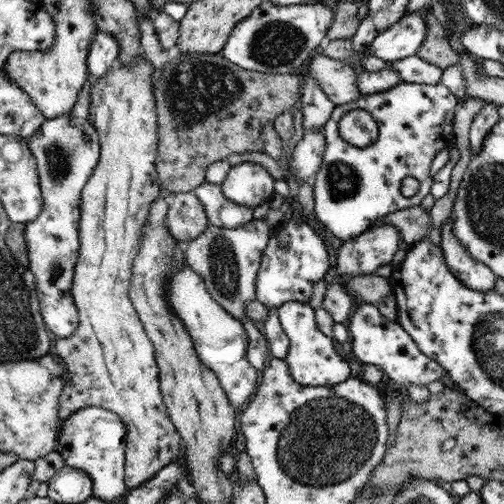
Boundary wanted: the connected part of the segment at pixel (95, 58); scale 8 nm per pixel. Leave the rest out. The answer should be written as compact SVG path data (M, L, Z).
M96 31L87 57L87 68L92 73L92 84L116 66L120 50L118 39L112 33Z

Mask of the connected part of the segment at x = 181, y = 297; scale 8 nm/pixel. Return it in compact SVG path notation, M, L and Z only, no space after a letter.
M184 264L176 268L174 276L166 282L166 299L172 311L178 315L178 320L184 323L190 333L198 359L218 377L220 386L231 405L241 411L255 394L258 384L258 369L255 369L247 359L248 333L244 323L234 318L222 308L207 291L206 284L200 274Z

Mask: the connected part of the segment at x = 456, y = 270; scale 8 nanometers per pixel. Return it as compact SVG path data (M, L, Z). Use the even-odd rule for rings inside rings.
M452 218L443 224L440 248L443 250L445 262L450 272L460 279L460 282L478 292L495 290L496 275L486 264L474 260L462 244L452 234Z

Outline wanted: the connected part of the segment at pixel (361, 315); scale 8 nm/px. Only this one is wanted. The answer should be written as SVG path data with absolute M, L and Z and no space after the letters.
M356 303L348 322L350 334L350 350L352 354L364 362L374 364L388 378L408 386L417 384L428 386L430 382L442 380L442 375L448 375L446 370L430 357L427 357L414 342L414 339L397 323L382 316L377 305L372 303Z

